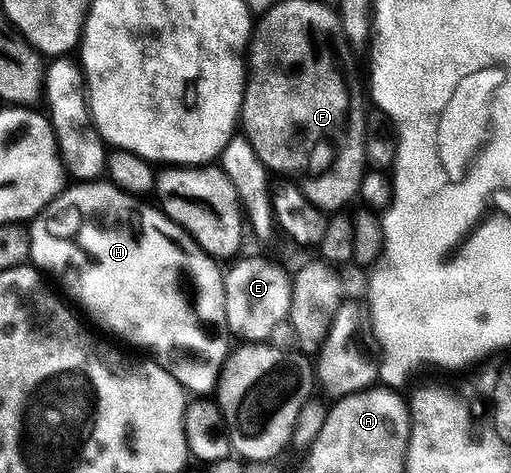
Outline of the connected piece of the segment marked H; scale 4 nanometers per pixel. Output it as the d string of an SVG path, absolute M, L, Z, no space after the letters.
M105 178L70 183L68 187L61 191L60 194L32 220L31 227L29 228L29 233L31 234L31 254L29 255L29 259L32 267L40 270L42 273L48 274L54 281L57 279L58 282L69 291L70 297L68 296L68 299L72 301L86 317L89 315L90 318L94 320L92 323L96 325L98 329L106 328L106 330L110 332L110 334L108 333L110 337L118 336L118 338L113 338L116 338L118 341L126 340L127 343L134 344L137 348L146 348L146 350L149 351L146 353L156 357L159 363L185 387L186 393L196 394L198 397L205 398L216 389L221 367L225 364L225 357L228 356L231 351L231 343L229 344L229 340L231 341L231 333L227 326L227 310L225 309L225 278L223 268L218 261L205 253L170 216L166 216L160 207L154 206L152 203L150 203L151 205L145 203L149 202L142 202L138 197L132 196L130 192L125 192L119 186L109 183L108 179Z

